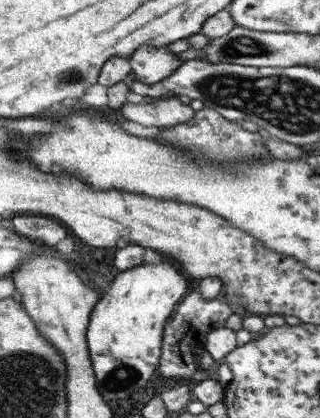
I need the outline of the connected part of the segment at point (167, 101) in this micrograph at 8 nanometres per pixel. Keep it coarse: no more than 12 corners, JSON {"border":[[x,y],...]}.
{"border":[[178,97],[122,104],[122,117],[161,128],[195,112]]}

